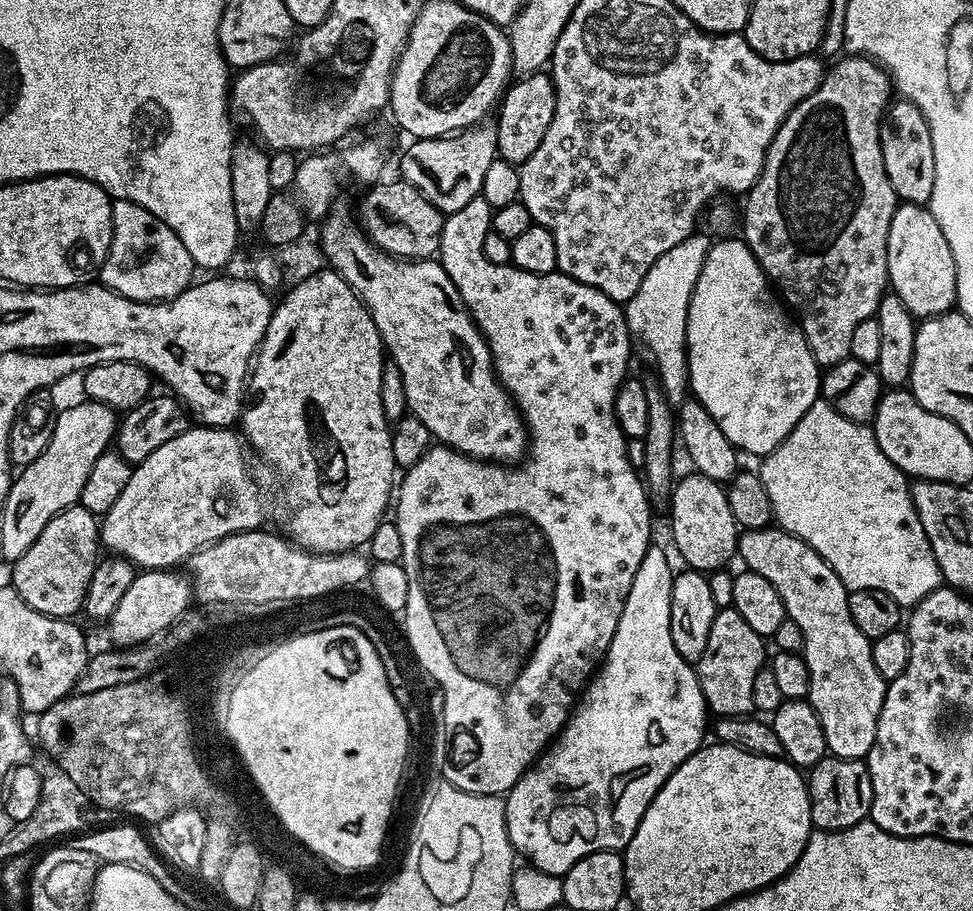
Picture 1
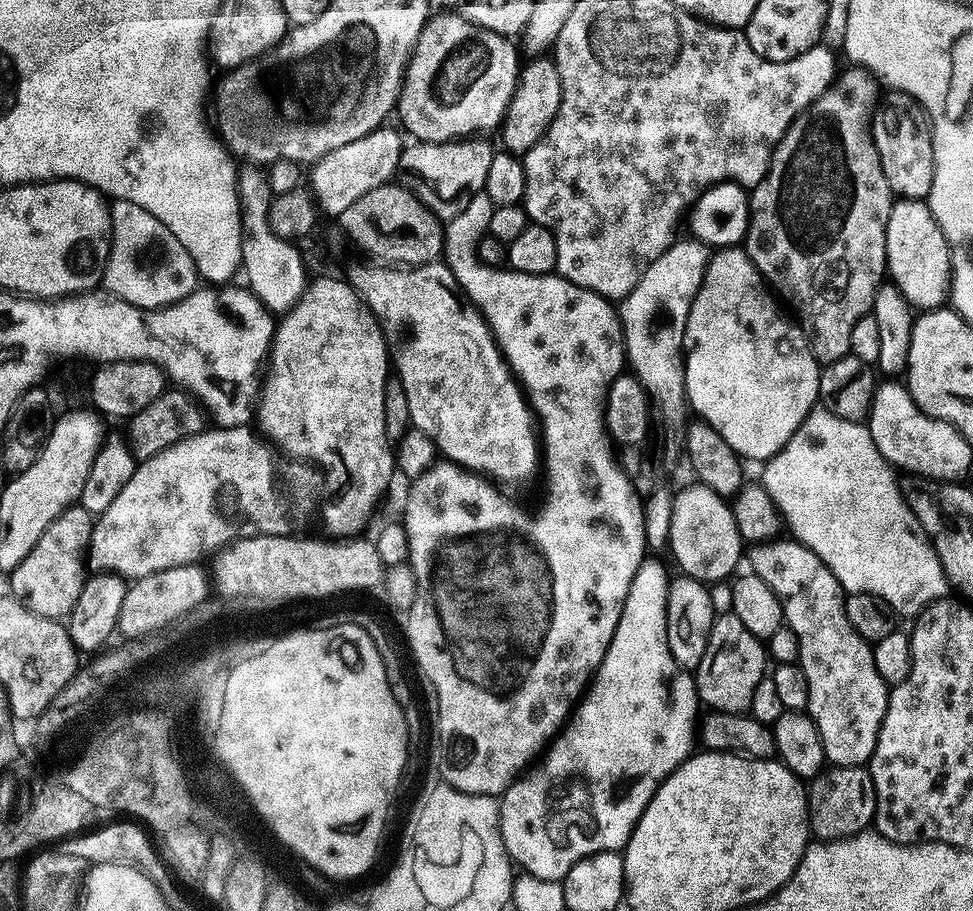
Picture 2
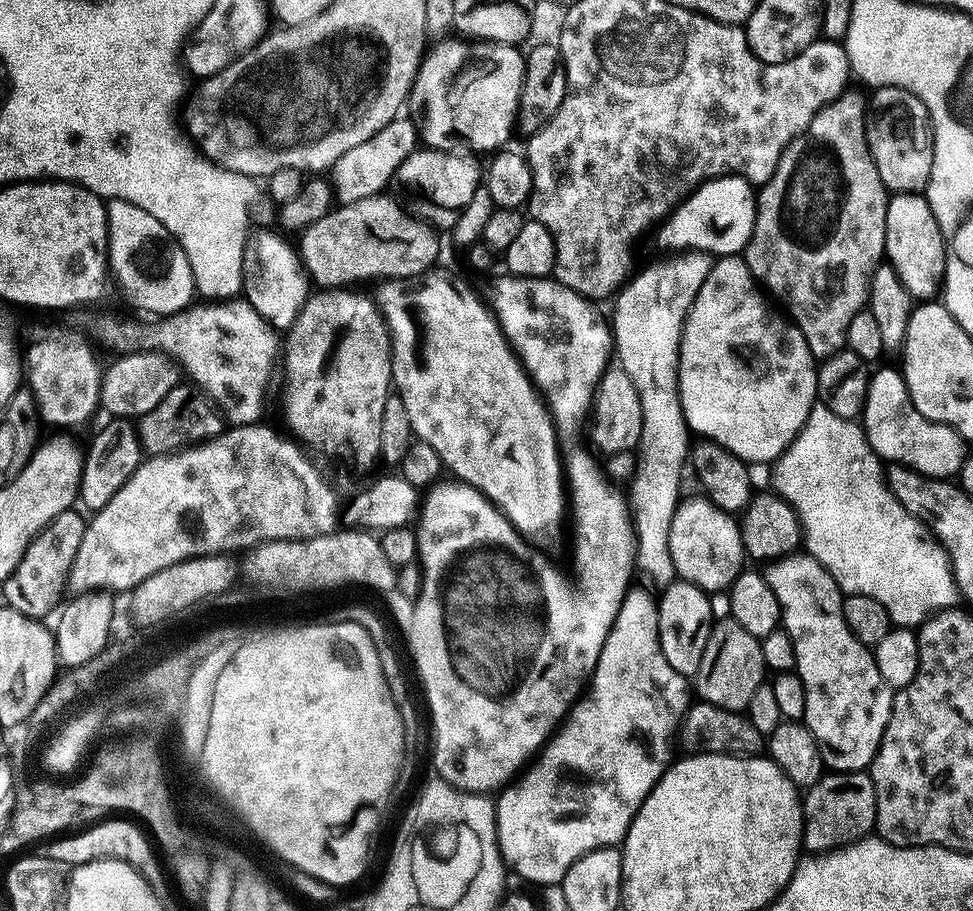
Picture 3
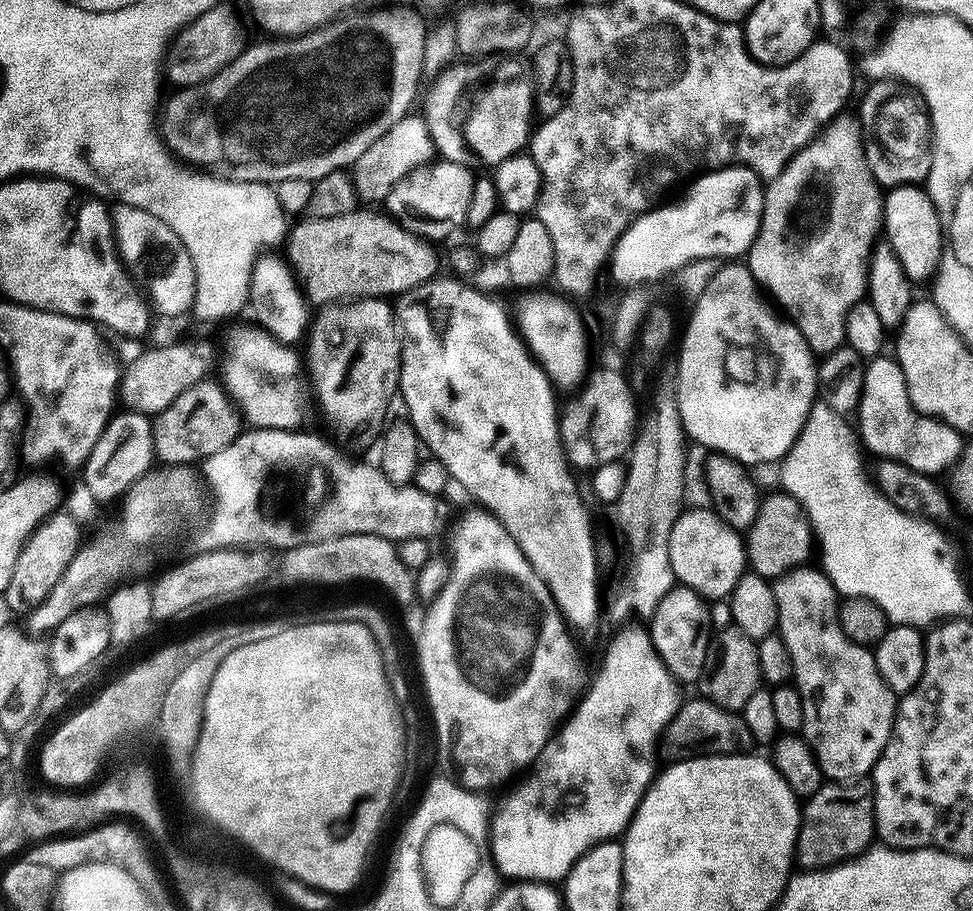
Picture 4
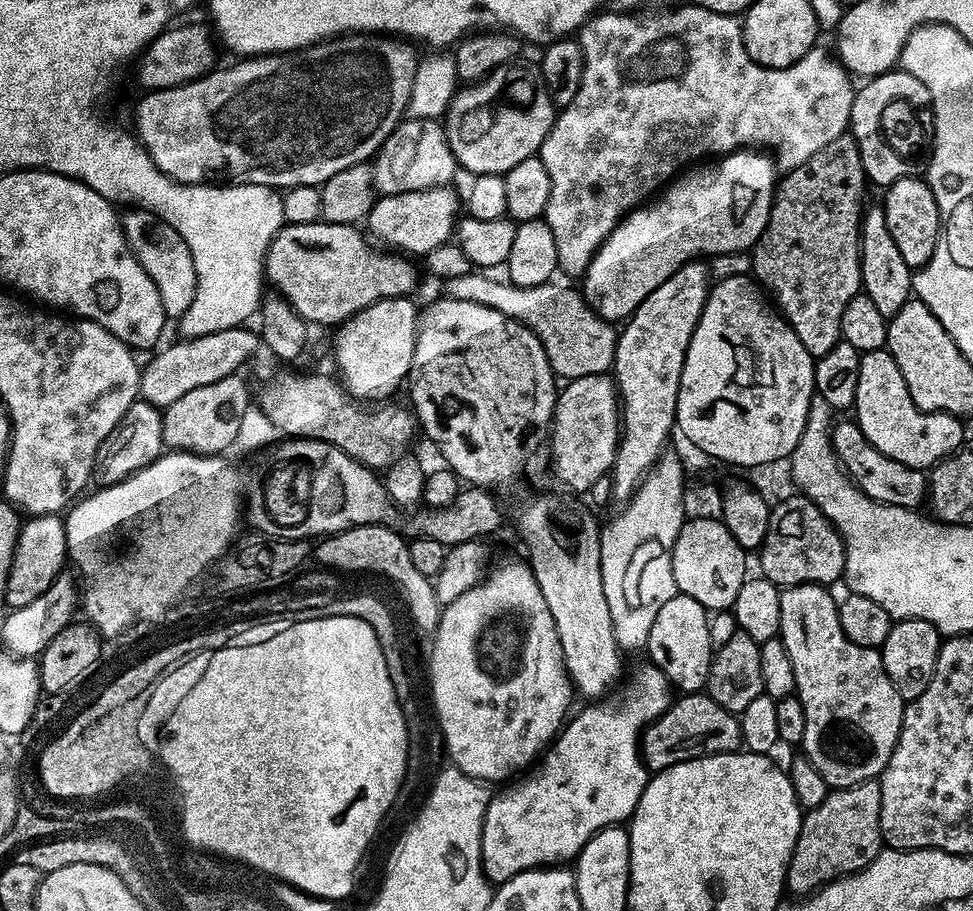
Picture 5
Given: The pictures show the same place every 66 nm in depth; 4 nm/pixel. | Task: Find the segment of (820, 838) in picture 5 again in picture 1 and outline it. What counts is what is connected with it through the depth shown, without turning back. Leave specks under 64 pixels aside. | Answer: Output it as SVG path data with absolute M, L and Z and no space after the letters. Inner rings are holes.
M825 754L810 769L806 779L812 822L819 831L846 830L871 817L874 786L870 782L870 770L864 760L847 760Z

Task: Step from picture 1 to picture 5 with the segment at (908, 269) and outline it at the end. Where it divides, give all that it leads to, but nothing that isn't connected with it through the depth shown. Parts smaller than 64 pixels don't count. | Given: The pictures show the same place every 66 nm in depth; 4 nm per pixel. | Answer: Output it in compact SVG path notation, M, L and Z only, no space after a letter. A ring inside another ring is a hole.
M907 176L898 182L887 185L882 201L886 226L890 230L890 238L894 238L894 246L898 246L898 254L902 254L906 266L918 269L932 260L936 245L942 239L942 225L938 202L932 193L927 179L920 176Z

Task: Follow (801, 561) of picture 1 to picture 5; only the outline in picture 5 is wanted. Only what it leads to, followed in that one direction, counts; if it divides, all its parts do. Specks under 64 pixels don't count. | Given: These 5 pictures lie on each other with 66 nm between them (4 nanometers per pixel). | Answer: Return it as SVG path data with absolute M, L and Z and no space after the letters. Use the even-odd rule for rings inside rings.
M799 584L781 591L782 618L779 640L790 654L796 679L795 695L800 697L802 710L806 710L806 734L803 755L822 774L829 789L849 788L867 780L876 780L890 762L890 754L898 742L906 701L890 682L879 651L875 648L854 646L842 634L836 609L837 597L832 597L823 584Z

